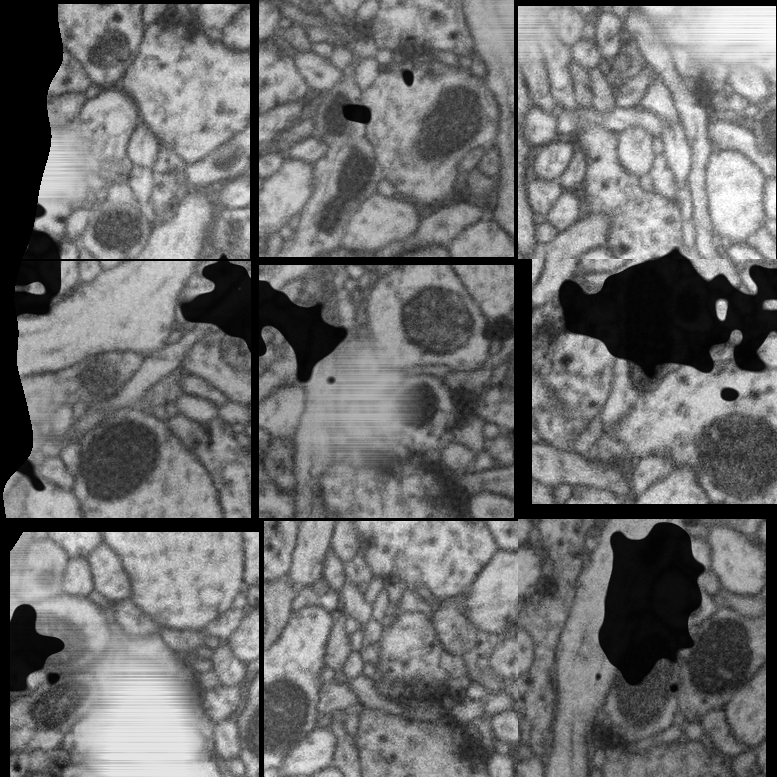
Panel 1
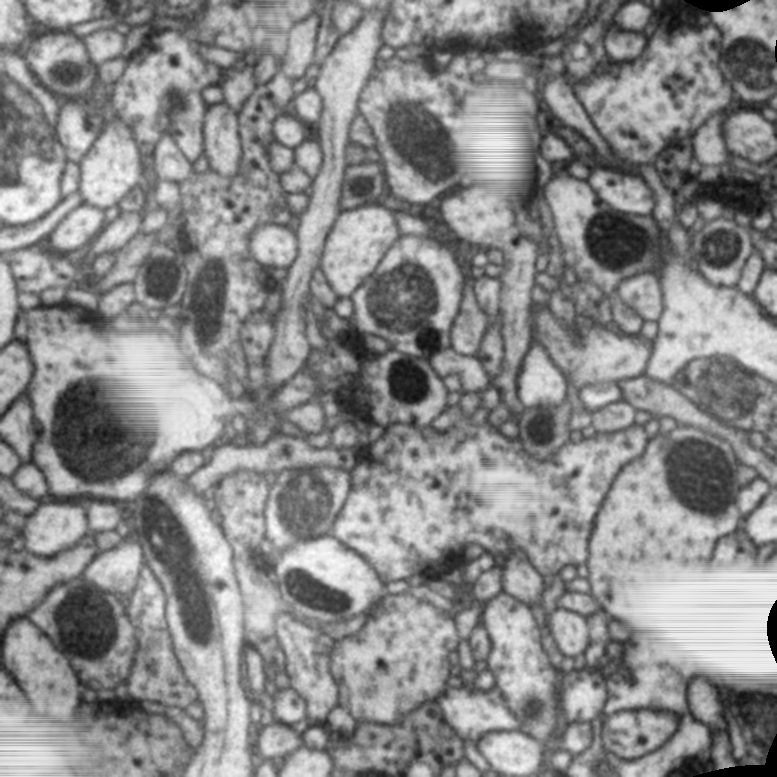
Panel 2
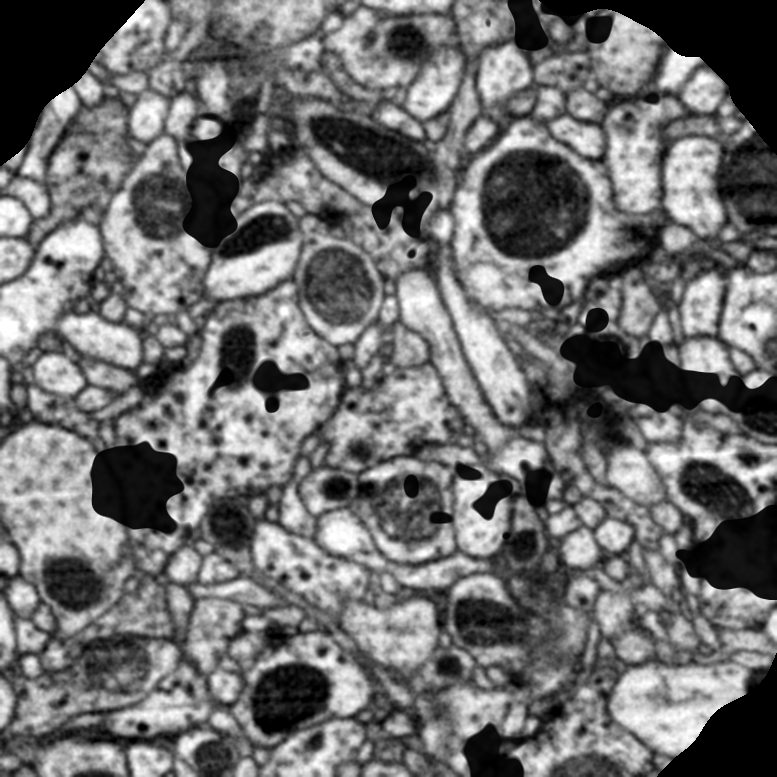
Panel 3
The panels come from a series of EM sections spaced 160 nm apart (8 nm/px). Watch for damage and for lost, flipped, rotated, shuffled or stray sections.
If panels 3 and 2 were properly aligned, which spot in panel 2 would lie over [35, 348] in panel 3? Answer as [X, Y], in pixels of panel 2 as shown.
[564, 673]

